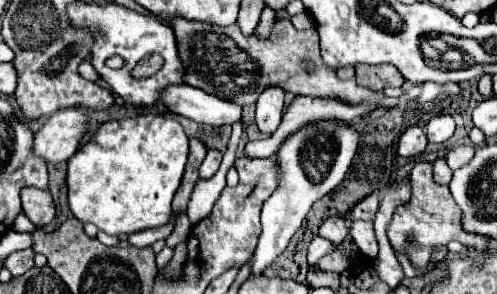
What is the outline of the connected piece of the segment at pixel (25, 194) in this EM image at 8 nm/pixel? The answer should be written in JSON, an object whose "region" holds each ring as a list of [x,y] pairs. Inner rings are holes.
{"region":[[[24,188],[20,192],[20,198],[22,198],[22,212],[36,228],[44,228],[54,220],[56,206],[48,190]]]}

